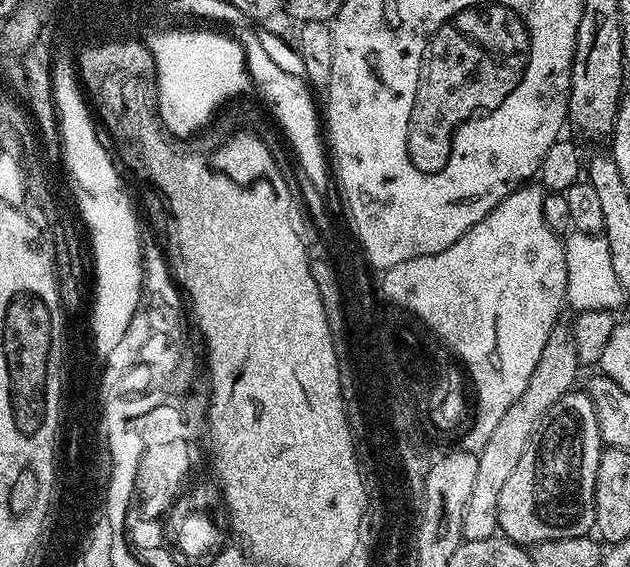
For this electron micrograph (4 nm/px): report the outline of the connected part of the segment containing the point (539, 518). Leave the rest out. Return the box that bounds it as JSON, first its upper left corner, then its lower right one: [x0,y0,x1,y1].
[497,389,602,545]

